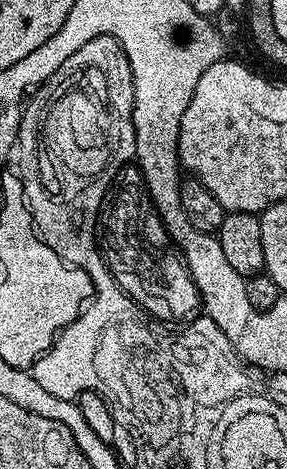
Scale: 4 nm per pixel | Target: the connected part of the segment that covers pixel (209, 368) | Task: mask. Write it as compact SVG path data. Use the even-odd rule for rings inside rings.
M106 35L80 41L74 47L72 54L66 60L61 61L61 64L55 70L55 74L51 74L51 78L32 93L31 104L32 100L34 106L37 107L37 113L33 116L33 124L37 127L37 133L33 136L33 161L19 168L19 175L25 187L25 197L29 203L29 212L33 215L33 226L37 229L37 234L41 237L43 243L51 246L51 250L55 250L55 254L59 254L59 258L63 258L67 263L74 264L77 268L83 269L92 280L94 292L93 302L88 303L82 309L80 315L74 318L69 325L58 333L52 347L46 349L32 364L31 371L35 382L39 382L39 386L43 386L43 390L47 390L47 394L51 394L55 398L63 398L64 400L76 399L81 392L89 389L94 389L98 392L109 392L109 396L113 400L117 400L117 404L121 404L121 408L129 408L129 416L137 416L137 420L141 420L141 428L197 428L197 444L193 444L193 448L203 448L205 436L221 436L221 438L227 438L227 432L231 430L231 426L235 422L253 416L254 394L266 394L266 386L261 385L261 380L257 377L260 375L256 371L251 370L250 365L242 360L241 355L231 346L227 334L223 334L223 330L219 326L215 326L215 322L210 316L204 314L198 315L196 318L190 319L186 323L190 324L186 328L179 329L178 332L172 332L169 329L172 327L153 319L142 305L134 303L122 291L109 269L108 261L97 250L101 203L105 201L105 194L113 184L117 176L115 175L116 172L128 160L130 163L137 155L135 126L133 125L133 71L129 65L127 54L121 49L121 41L115 39L114 36ZM149 416L177 416L177 420L149 420Z

